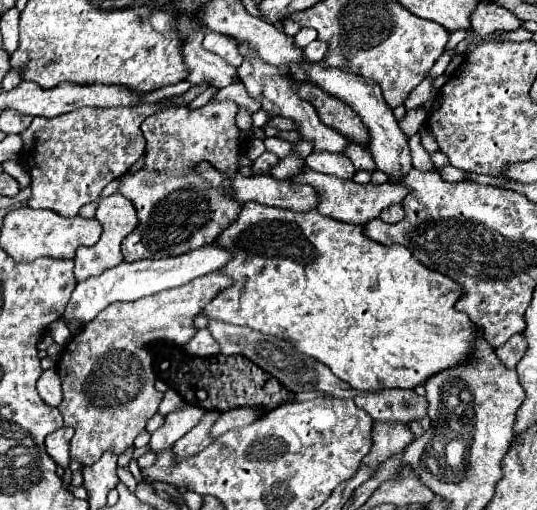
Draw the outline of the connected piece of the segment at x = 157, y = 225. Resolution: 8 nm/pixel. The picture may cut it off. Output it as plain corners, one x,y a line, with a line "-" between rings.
229,99
211,101
199,109
189,109
189,107
177,105
177,107
165,107
163,111
147,117
141,123
141,131
147,141
145,163
137,173
123,175
121,183
119,183
119,193
123,193
127,199
133,201
133,205
137,209
137,219
139,219
135,231
123,241
125,261
139,261
139,259
147,259
147,257
161,259
161,257
181,255
185,251
203,247
207,243
213,243
219,237
219,233
227,225
231,225
231,221
235,221
235,217
239,217
239,211
243,205
237,203
235,197
231,197
231,193
211,189
211,185
207,185
207,181
203,181
203,177
199,177
195,173
195,165
199,165
201,161
207,161
215,169
227,173
227,177
231,177
231,173
235,173
239,169
239,157
245,155
247,151
241,149
245,145
239,141
239,129
235,125
237,109
239,107

